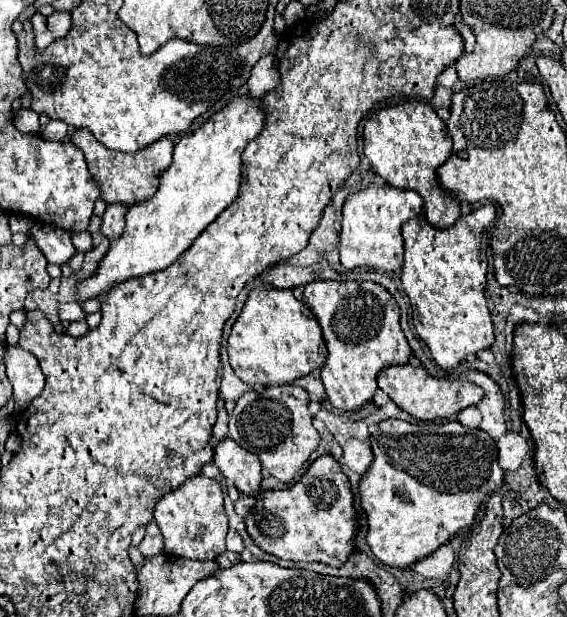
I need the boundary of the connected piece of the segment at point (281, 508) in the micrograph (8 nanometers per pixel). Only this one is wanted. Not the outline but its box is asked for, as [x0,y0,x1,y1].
[245,454,355,566]

